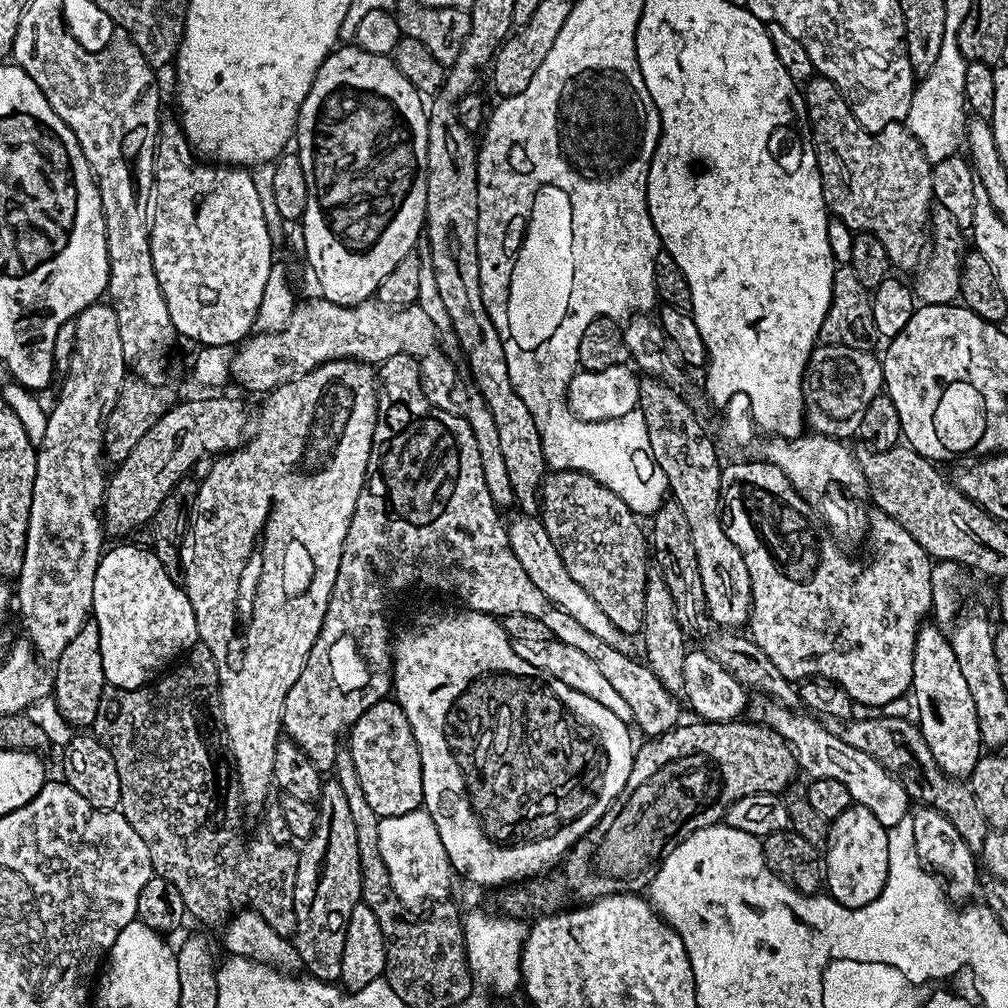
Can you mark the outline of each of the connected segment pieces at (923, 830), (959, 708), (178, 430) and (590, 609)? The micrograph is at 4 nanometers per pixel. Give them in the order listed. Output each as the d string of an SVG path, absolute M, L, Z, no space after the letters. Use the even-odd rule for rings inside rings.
M920 806L911 813L911 818L914 822L914 850L918 854L920 863L929 872L939 877L948 893L949 901L971 901L973 899L971 896L975 892L977 895L982 888L982 872L978 867L977 853L970 846L966 846L966 842L962 842L962 834L954 830L954 822L950 822L946 814L933 808ZM976 864L978 869L976 869Z
M931 623L921 627L914 646L914 674L910 689L914 716L922 738L926 738L926 746L930 746L930 754L934 754L934 762L938 762L947 776L968 778L982 755L978 710L974 710L974 694L970 694L958 658L954 658L951 639L943 627Z
M208 396L205 400L183 400L173 404L166 414L162 414L162 418L158 418L158 422L154 422L154 426L150 426L150 430L146 430L146 434L142 434L138 446L130 450L130 454L122 463L115 465L116 473L113 476L111 473L107 477L102 519L109 537L124 538L136 529L143 529L148 524L147 520L151 521L155 517L158 506L162 506L166 494L170 494L176 483L191 473L188 471L203 456L215 458L244 444L246 440L244 431L247 428L249 431L250 420L248 424L248 412L244 409L242 401L235 400L232 396Z
M516 514L512 521L507 521L506 527L508 541L518 562L522 564L522 570L530 574L530 582L534 582L534 586L538 586L538 590L542 590L542 594L546 594L546 598L554 602L554 606L566 610L566 614L570 614L570 618L576 619L581 626L586 626L590 634L602 638L602 642L614 646L619 652L633 651L632 644L628 641L631 640L629 633L619 632L614 622L610 622L605 611L598 606L598 602L594 602L594 598L590 598L590 594L586 594L586 590L582 590L582 586L578 586L578 582L570 578L566 570L566 562L562 562L560 552L554 546L550 534L546 534L546 526L540 521L539 515Z

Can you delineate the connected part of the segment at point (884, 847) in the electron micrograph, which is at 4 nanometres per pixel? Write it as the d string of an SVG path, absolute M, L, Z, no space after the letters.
M853 806L842 810L838 818L831 822L828 846L824 856L824 883L827 895L833 896L842 906L847 908L861 908L874 902L882 894L888 877L888 829L870 814L868 808Z

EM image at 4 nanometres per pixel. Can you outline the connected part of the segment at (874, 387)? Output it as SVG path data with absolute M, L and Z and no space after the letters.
M836 344L817 345L806 369L805 389L805 415L813 431L833 438L849 438L859 431L866 407L885 385L883 361L873 354Z

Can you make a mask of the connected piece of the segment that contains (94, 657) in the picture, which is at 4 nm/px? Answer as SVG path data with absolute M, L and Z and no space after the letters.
M89 622L70 638L66 650L54 662L54 695L58 710L67 724L77 729L87 729L98 714L98 702L106 687L102 670L102 642L98 638L98 626Z

